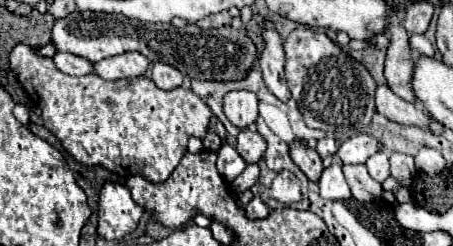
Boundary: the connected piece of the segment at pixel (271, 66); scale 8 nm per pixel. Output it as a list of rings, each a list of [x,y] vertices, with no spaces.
[[[267,21],[263,27],[263,43],[265,43],[265,47],[263,47],[259,65],[263,71],[265,85],[277,99],[287,103],[291,99],[291,91],[287,87],[287,79],[285,79],[285,71],[283,71],[283,65],[285,65],[283,43],[271,21]]]

